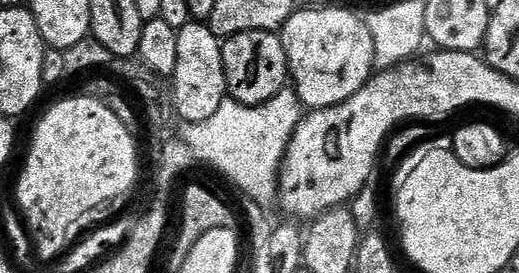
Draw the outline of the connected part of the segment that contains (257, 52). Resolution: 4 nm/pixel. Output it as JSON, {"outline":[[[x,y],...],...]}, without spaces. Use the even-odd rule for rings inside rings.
{"outline":[[[249,30],[226,37],[222,45],[225,82],[230,99],[245,106],[257,106],[269,102],[269,98],[273,98],[281,89],[288,87],[287,55],[282,35],[278,31]]]}

